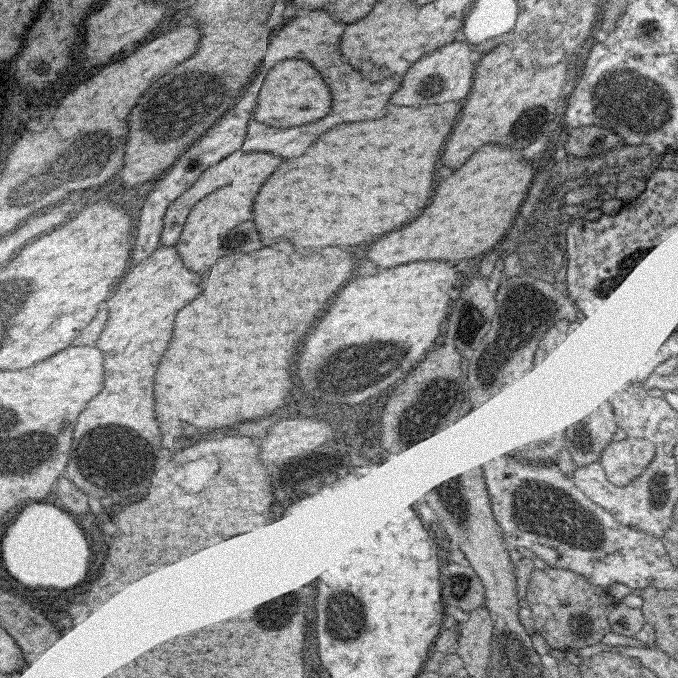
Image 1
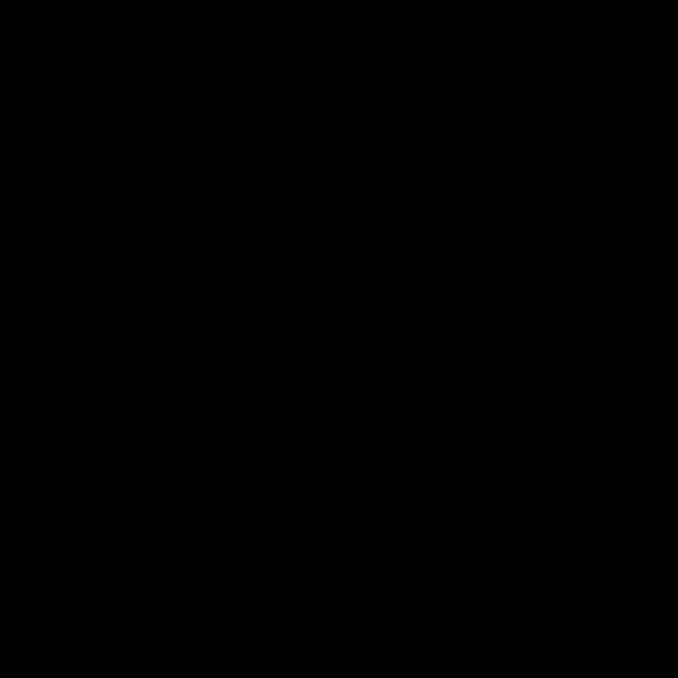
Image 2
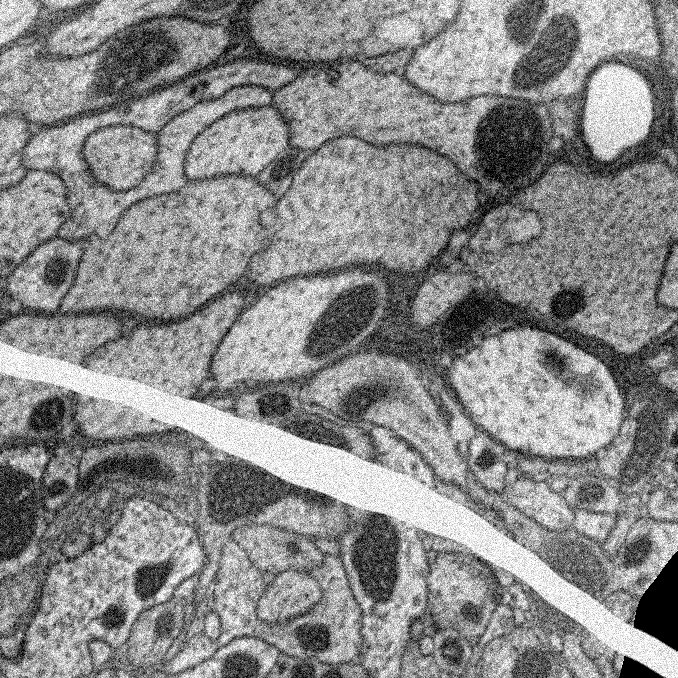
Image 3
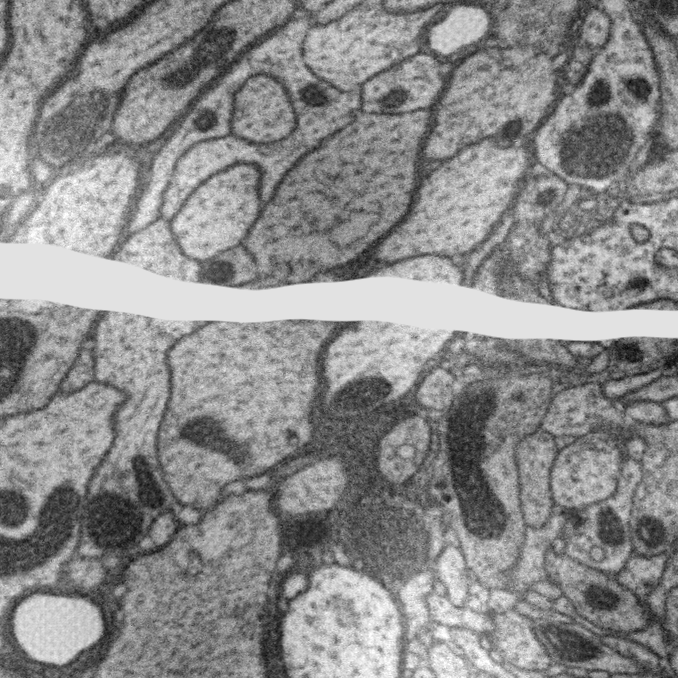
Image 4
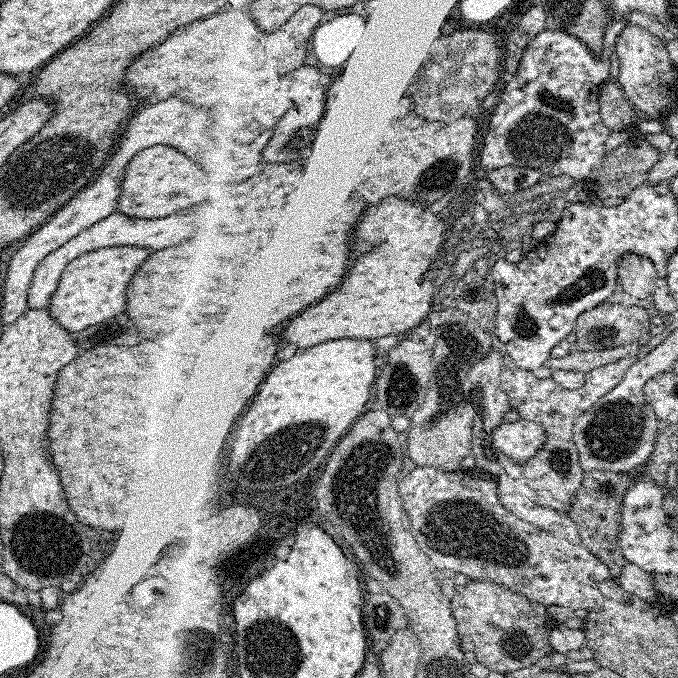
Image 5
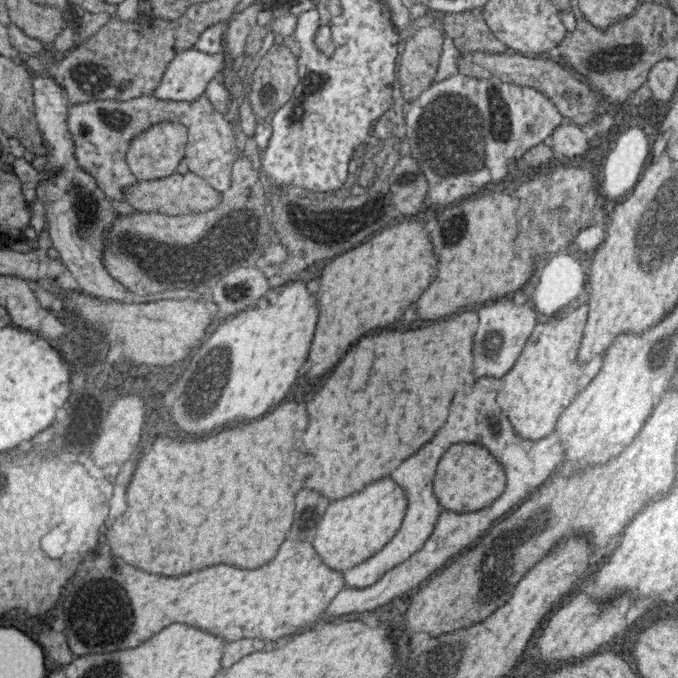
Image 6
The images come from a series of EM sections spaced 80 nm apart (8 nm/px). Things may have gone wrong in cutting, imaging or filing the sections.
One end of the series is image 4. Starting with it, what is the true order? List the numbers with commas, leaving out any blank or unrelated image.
4, 6, 3, 1, 5

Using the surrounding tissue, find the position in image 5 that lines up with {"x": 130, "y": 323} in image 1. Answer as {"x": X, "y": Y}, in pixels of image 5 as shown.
{"x": 17, "y": 382}

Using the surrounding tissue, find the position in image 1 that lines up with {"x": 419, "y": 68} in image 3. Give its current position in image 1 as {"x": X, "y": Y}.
{"x": 91, "y": 352}

